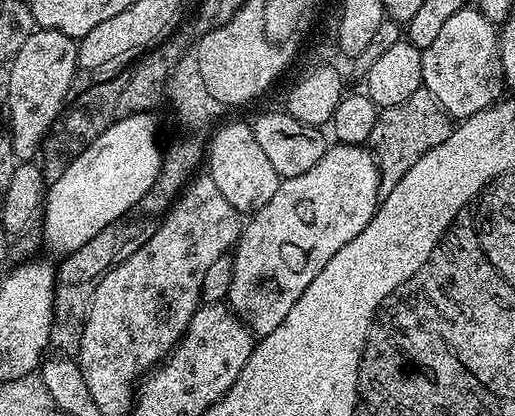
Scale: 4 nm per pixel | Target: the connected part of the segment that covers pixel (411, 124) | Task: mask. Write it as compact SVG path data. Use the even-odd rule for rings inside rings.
M421 89L406 103L398 103L398 107L390 107L377 112L374 131L370 142L370 152L376 159L376 166L380 168L380 191L387 195L398 187L402 175L426 155L438 143L446 143L446 139L452 134L454 128L453 118L449 117L430 94L427 89Z

